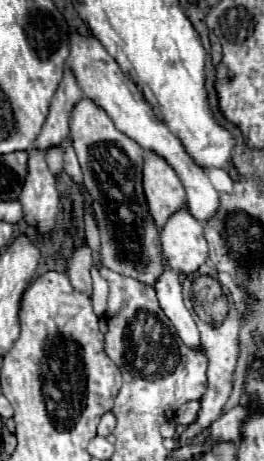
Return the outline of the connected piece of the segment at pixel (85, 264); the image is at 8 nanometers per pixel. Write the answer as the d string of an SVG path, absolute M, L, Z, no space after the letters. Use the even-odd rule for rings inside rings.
M79 245L73 257L67 261L67 277L73 287L85 295L91 295L91 249L87 245Z

